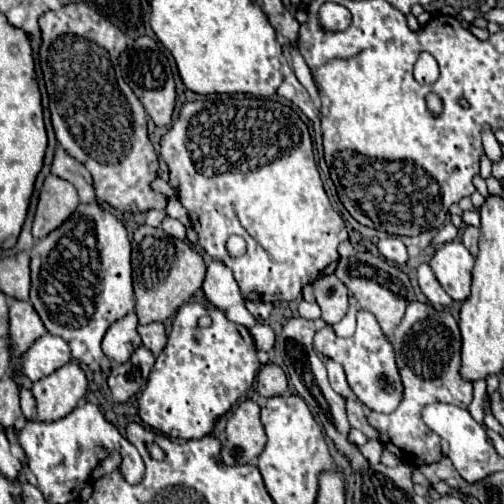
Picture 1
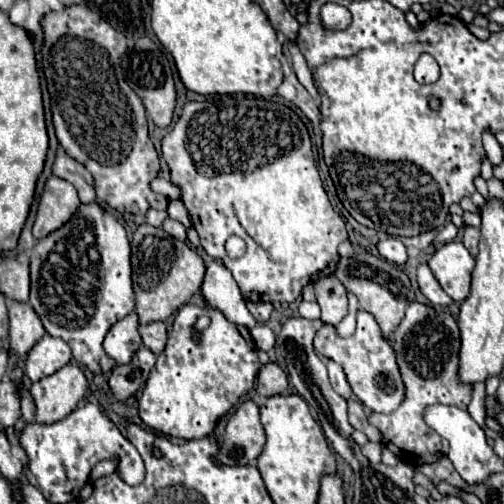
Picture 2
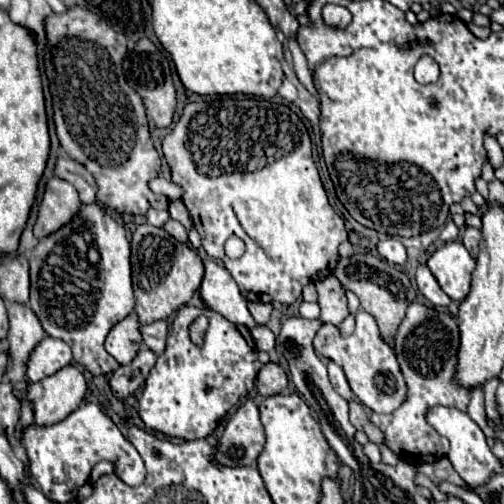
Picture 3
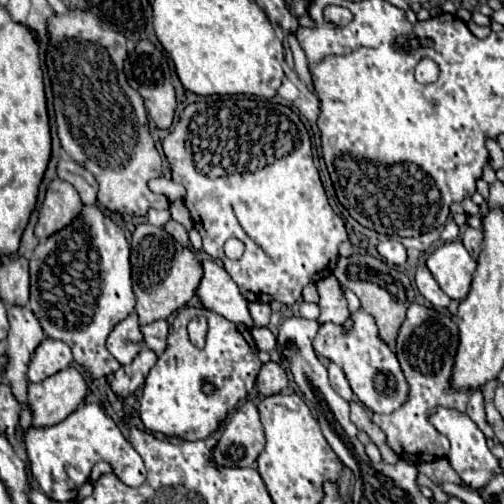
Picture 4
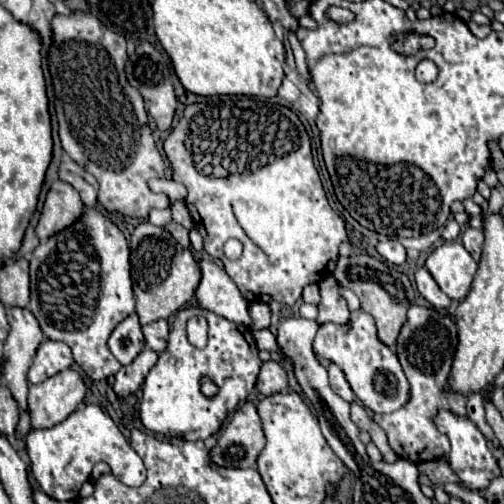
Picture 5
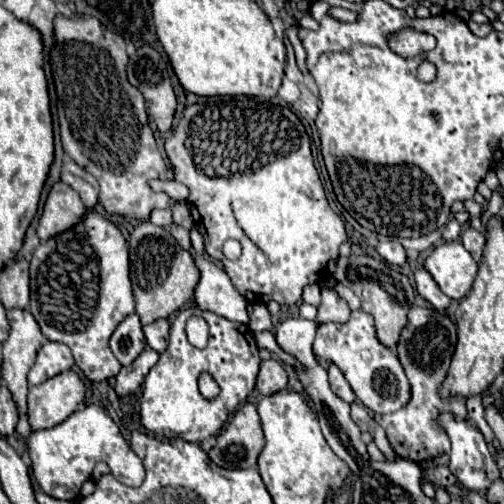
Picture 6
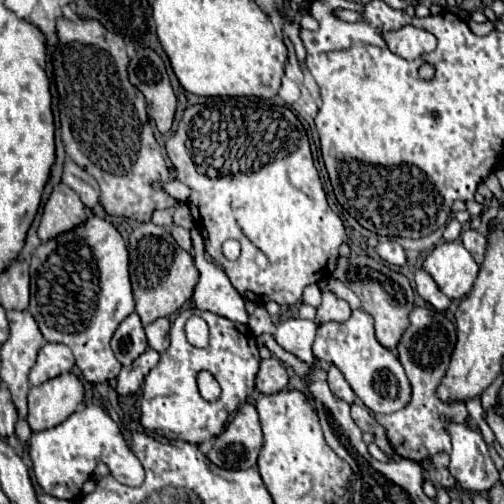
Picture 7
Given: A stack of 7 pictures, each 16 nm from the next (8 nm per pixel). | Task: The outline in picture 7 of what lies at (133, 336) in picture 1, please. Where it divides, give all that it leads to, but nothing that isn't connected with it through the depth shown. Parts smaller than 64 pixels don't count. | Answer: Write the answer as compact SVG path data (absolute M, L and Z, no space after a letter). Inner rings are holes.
M132 312L116 330L112 338L112 350L122 366L132 364L140 354L148 350L148 340L140 324L140 316Z

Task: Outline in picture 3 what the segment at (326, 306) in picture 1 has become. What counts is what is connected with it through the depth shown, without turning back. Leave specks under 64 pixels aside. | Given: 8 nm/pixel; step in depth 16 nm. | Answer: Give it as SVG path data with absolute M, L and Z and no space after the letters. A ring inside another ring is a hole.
M330 274L324 280L318 280L316 290L318 290L318 306L322 310L320 322L342 324L350 312L348 312L348 306L346 306L344 288L336 280L336 276Z

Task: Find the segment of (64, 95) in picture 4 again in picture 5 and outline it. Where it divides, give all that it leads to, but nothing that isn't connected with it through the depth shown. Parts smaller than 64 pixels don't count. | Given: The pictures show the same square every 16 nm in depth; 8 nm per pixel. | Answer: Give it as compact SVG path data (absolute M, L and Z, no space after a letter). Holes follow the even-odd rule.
M74 12L72 16L54 16L52 20L54 44L48 52L48 64L52 72L52 84L56 92L56 116L60 126L60 140L64 152L82 168L86 168L100 184L98 202L110 214L122 214L130 218L148 218L152 208L170 208L172 200L166 194L156 194L150 190L148 180L164 178L164 158L156 148L152 130L148 126L144 98L126 80L126 40L124 36L112 32L96 16Z

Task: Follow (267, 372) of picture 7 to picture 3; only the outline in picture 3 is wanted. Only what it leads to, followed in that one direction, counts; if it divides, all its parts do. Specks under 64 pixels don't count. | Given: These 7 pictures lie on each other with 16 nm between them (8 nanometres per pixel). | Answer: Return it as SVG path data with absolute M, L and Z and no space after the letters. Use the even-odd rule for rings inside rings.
M268 362L260 368L258 378L256 378L258 394L274 396L274 394L284 392L286 388L288 388L288 376L276 362Z

